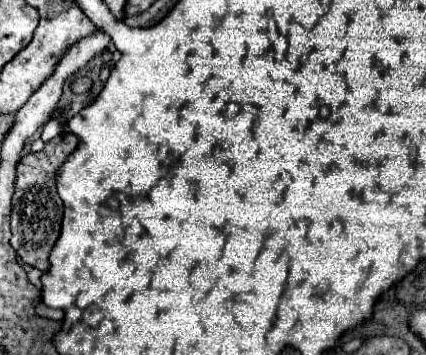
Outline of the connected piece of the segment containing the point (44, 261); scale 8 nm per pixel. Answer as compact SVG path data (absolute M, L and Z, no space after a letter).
M62 132L52 138L42 152L26 154L18 164L18 180L16 192L12 198L12 248L18 252L22 262L34 266L42 272L48 270L48 254L60 234L62 224L62 200L56 194L54 176L56 170L64 164L64 160L78 146L78 136Z

